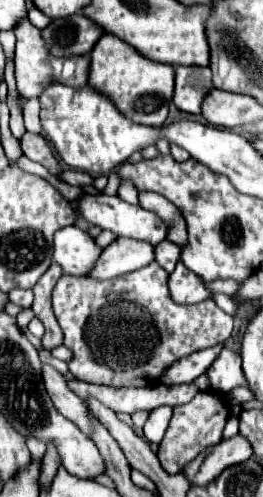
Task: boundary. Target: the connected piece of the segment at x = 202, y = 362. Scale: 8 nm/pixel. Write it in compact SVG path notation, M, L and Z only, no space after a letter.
M216 344L208 350L200 350L200 352L194 352L192 356L184 356L178 360L178 364L172 364L164 376L162 376L162 382L164 384L184 384L184 382L194 382L200 374L204 374L212 362L218 358L218 354L222 352L224 344Z

